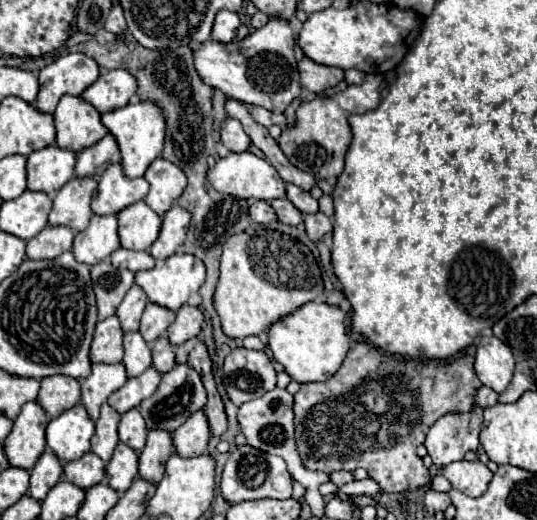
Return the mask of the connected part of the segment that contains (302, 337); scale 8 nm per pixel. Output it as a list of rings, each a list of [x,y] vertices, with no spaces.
[[[307,302],[305,306],[297,308],[293,314],[269,326],[267,336],[273,358],[285,368],[285,372],[293,380],[301,384],[329,380],[339,370],[349,350],[345,316],[347,314],[337,306],[329,306],[325,302]]]

